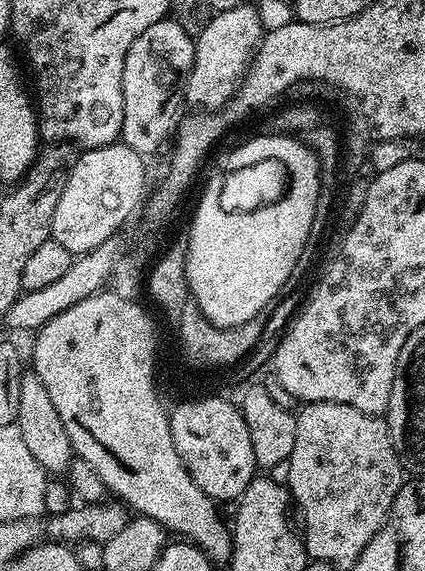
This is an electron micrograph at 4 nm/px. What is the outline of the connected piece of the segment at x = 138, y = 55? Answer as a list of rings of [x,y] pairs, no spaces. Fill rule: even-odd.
[[[168,16],[157,24],[149,24],[149,28],[133,40],[125,56],[121,140],[133,148],[133,152],[144,156],[155,154],[163,145],[168,145],[177,125],[179,102],[181,106],[195,59],[195,38],[187,35],[186,28],[173,18]]]

